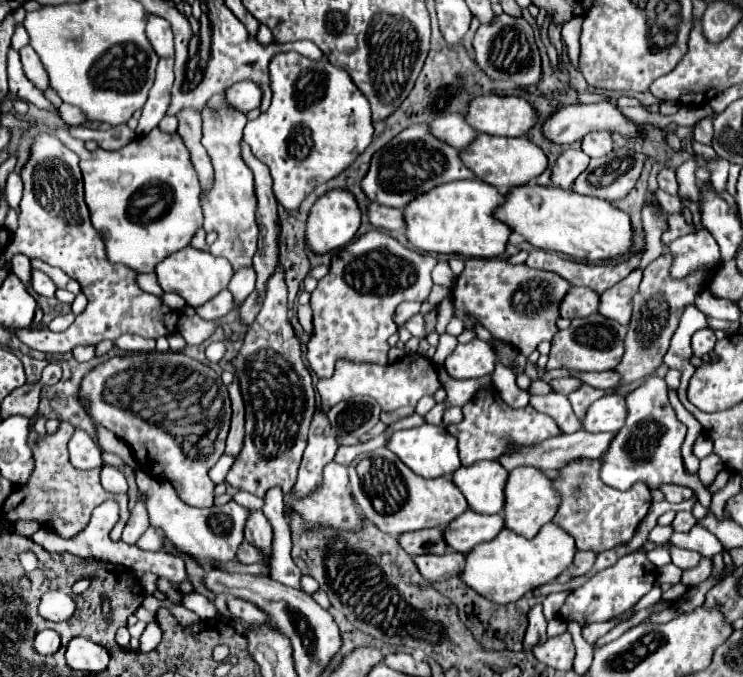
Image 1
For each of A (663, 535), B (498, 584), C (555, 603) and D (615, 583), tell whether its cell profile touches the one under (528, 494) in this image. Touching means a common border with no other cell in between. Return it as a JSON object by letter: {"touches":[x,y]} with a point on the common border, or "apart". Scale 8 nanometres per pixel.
{"A":"apart","B":{"touches":[526,536]},"C":"apart","D":"apart"}

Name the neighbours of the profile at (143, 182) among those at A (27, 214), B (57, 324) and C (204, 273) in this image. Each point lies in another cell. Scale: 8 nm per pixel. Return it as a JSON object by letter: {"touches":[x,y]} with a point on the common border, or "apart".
{"A":{"touches":[88,208]},"B":"apart","C":{"touches":[169,255]}}

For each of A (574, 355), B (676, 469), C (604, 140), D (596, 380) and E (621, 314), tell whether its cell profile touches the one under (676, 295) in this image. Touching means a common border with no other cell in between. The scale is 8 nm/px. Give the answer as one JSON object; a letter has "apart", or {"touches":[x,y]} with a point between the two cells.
{"A":{"touches":[623,347]},"B":{"touches":[644,379]},"C":"apart","D":{"touches":[619,378]},"E":{"touches":[633,295]}}

